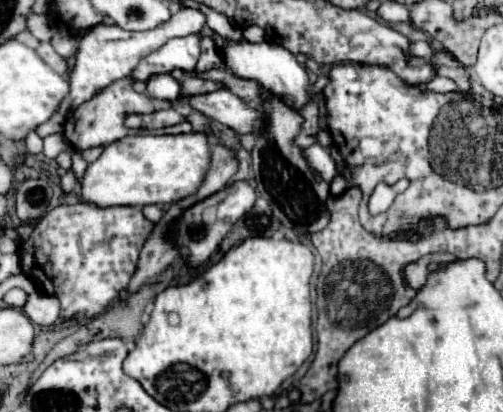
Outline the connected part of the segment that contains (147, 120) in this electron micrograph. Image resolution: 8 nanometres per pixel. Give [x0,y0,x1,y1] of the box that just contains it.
[128,107,186,129]

